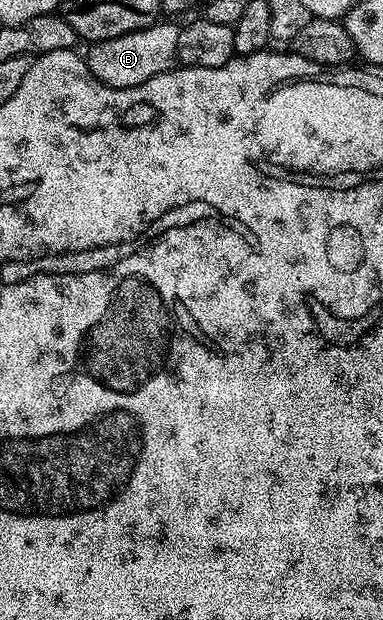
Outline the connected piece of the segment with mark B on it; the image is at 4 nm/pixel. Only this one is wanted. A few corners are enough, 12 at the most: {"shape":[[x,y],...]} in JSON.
{"shape":[[180,27],[91,44],[90,73],[126,89],[177,66]]}

